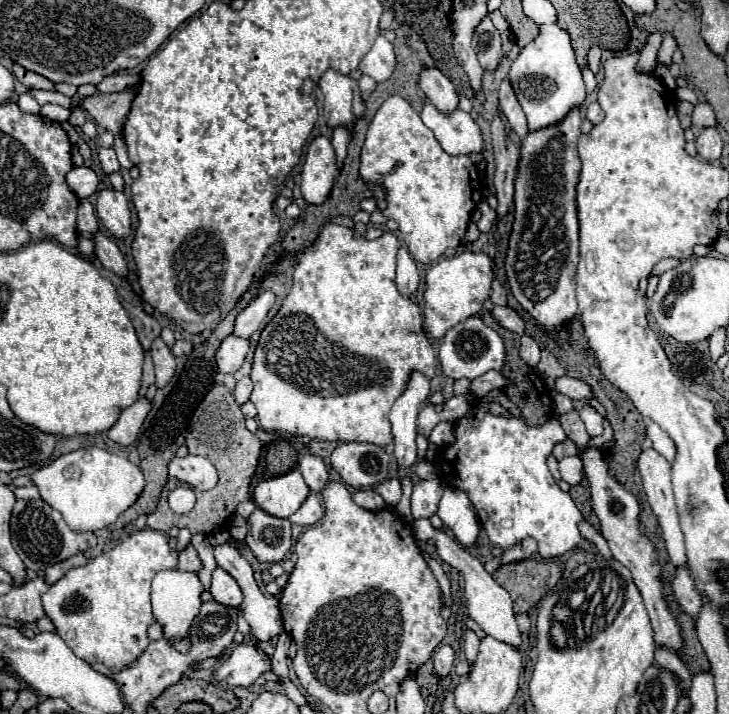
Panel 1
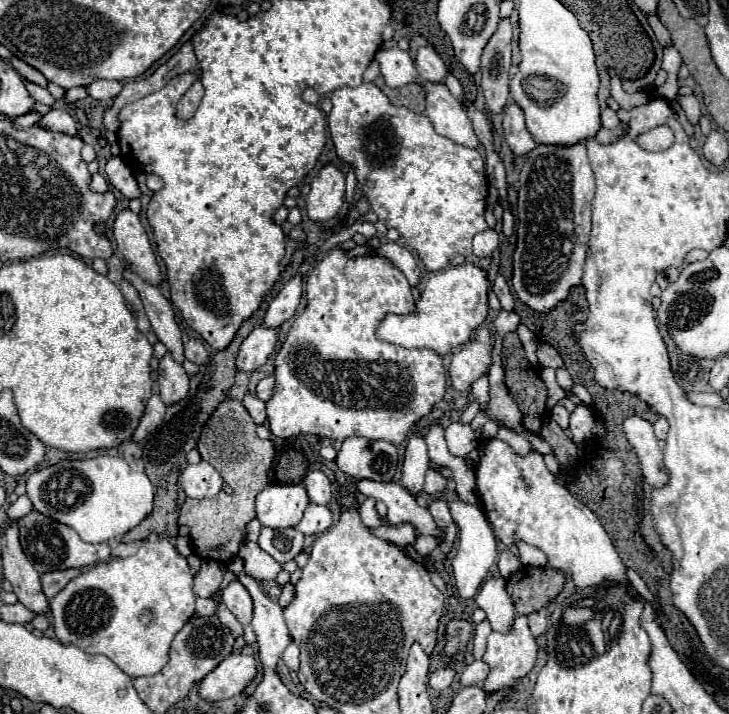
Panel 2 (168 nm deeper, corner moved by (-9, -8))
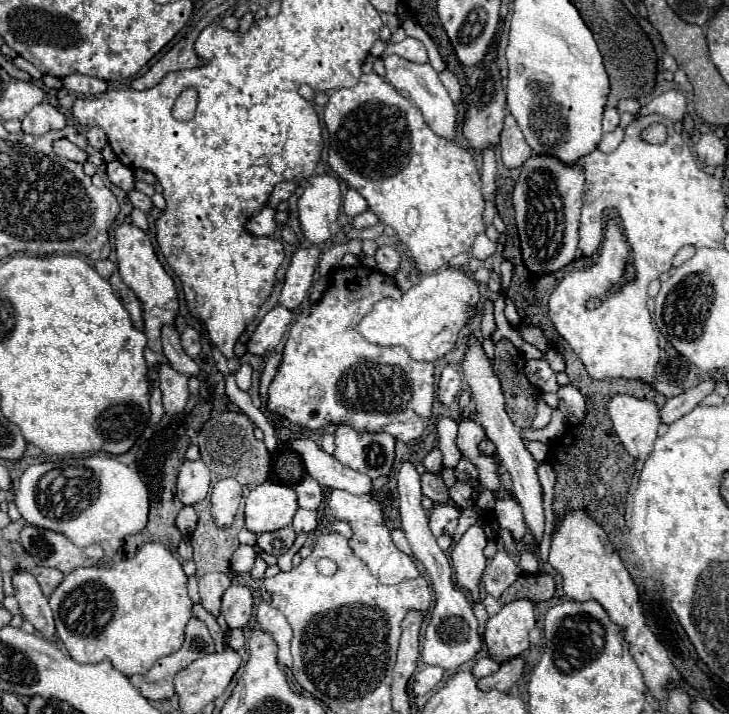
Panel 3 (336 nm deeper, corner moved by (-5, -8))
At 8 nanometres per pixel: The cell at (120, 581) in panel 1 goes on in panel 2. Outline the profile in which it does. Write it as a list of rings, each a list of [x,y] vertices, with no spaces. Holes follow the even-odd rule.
[[[147,539],[143,541],[143,545],[139,547],[139,551],[133,557],[127,559],[111,559],[105,563],[99,563],[95,567],[85,569],[79,577],[75,577],[73,581],[69,581],[65,585],[63,591],[59,591],[53,599],[51,599],[51,615],[53,615],[53,627],[55,627],[55,635],[63,645],[77,645],[79,649],[83,649],[85,653],[101,653],[107,655],[109,659],[113,659],[129,677],[143,677],[143,675],[155,675],[163,669],[163,665],[169,661],[169,647],[171,641],[175,637],[175,633],[179,633],[179,629],[183,629],[183,625],[191,619],[195,611],[195,593],[193,593],[193,577],[189,573],[189,563],[187,559],[167,541],[167,539]]]

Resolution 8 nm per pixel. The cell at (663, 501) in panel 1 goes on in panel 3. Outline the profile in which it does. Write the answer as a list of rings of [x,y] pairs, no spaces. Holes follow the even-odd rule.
[[[615,395],[609,403],[609,417],[623,447],[639,461],[647,461],[659,427],[659,409],[651,401],[631,395]]]

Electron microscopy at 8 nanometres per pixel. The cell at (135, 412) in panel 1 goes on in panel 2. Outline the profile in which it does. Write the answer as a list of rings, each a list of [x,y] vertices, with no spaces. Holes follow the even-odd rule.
[[[153,395],[153,397],[149,399],[147,409],[145,409],[145,415],[141,417],[141,423],[139,423],[139,427],[137,427],[135,435],[133,435],[133,441],[145,439],[145,437],[161,423],[161,419],[163,419],[163,415],[165,415],[165,409],[167,409],[167,407],[163,405],[161,397],[159,397],[159,395]]]

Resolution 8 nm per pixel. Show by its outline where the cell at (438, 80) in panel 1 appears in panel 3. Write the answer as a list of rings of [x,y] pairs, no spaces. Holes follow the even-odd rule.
[[[411,37],[403,39],[401,43],[391,43],[391,45],[385,49],[383,57],[387,57],[389,53],[395,53],[395,55],[407,59],[407,61],[413,61],[413,63],[427,63],[427,61],[429,61],[423,43],[417,41],[417,39],[411,39]]]

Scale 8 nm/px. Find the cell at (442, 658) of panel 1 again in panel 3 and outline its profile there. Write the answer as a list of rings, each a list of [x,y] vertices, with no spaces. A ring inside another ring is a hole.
[[[425,665],[421,671],[415,673],[413,677],[413,691],[417,697],[433,691],[437,687],[437,683],[443,679],[445,671],[441,667],[431,667],[431,665]]]

